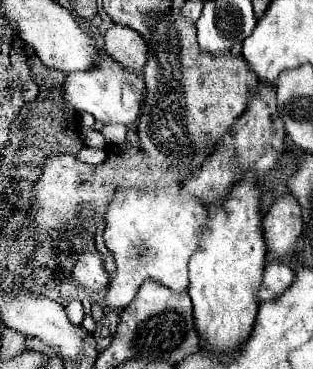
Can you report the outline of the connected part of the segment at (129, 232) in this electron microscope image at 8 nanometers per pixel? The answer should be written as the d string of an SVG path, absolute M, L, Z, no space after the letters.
M141 191L137 193L117 193L105 215L105 245L115 257L115 277L109 283L107 307L125 309L145 279L155 279L169 287L173 293L183 293L189 287L187 263L195 249L199 247L201 235L207 227L207 207L205 213L199 209L201 203L191 203L191 199L181 199L181 191Z

